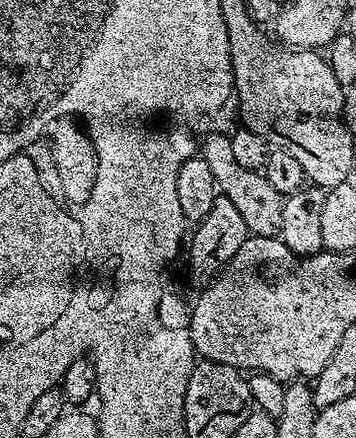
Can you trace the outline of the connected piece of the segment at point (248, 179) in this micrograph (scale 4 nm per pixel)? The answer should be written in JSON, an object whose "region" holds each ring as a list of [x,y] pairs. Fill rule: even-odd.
{"region":[[[226,133],[209,135],[204,142],[201,142],[201,157],[205,160],[205,164],[209,164],[209,172],[213,172],[218,193],[229,199],[237,208],[237,212],[241,212],[248,231],[256,238],[276,237],[281,228],[284,195],[279,194],[277,188],[269,184],[269,180],[265,180],[262,172],[241,168],[241,164],[237,164],[230,137]]]}

